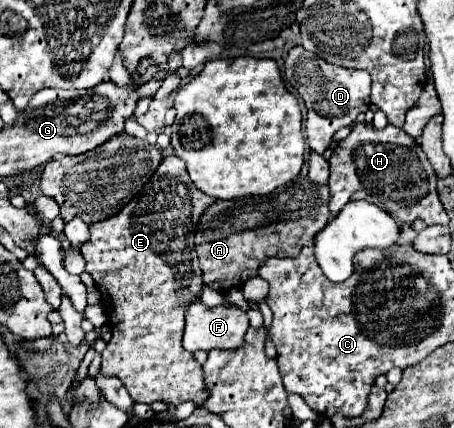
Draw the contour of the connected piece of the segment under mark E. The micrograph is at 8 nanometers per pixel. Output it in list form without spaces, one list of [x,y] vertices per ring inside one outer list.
[[[163,157],[143,191],[135,195],[117,215],[101,223],[93,223],[91,239],[81,247],[81,255],[87,263],[85,271],[93,277],[101,293],[101,305],[113,331],[113,337],[101,355],[103,361],[99,373],[121,379],[135,403],[163,401],[177,407],[183,401],[201,405],[207,399],[203,369],[195,361],[193,353],[183,349],[181,337],[187,307],[191,307],[191,301],[199,301],[199,291],[203,289],[203,271],[195,253],[195,231],[203,211],[211,207],[211,203],[215,203],[215,199],[203,195],[203,191],[191,183],[185,163],[179,157]]]

